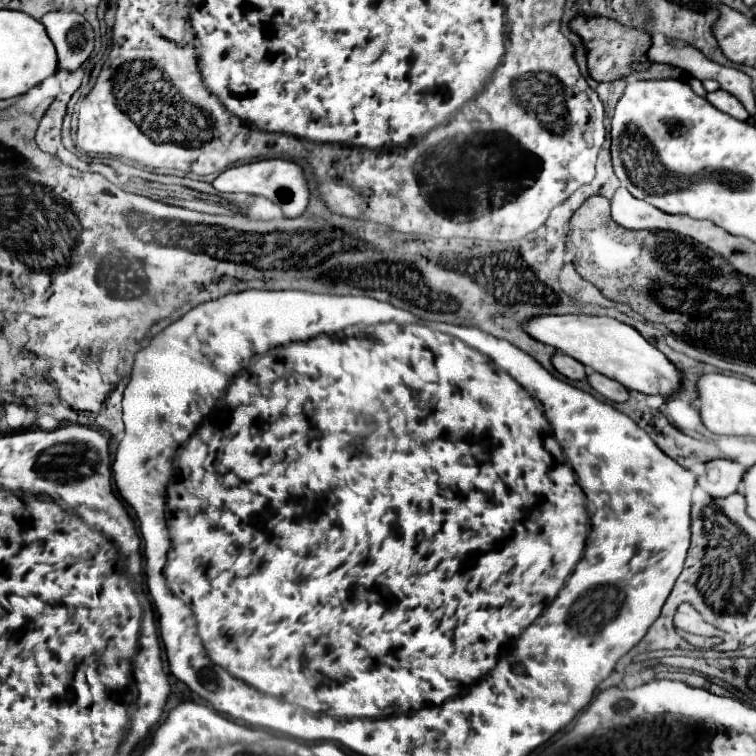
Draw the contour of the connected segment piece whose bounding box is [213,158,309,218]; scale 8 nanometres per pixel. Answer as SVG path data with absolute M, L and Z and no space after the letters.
M283 158L261 160L261 162L253 162L253 164L245 164L245 166L233 166L213 180L213 188L217 192L245 192L245 194L265 196L271 202L279 204L287 218L301 216L307 206L307 200L309 200L309 190L307 190L303 170L295 162L289 162Z

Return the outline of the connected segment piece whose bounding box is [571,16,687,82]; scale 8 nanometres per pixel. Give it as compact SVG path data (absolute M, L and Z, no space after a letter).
M577 16L571 22L571 30L577 32L585 46L587 46L587 62L589 62L589 76L597 82L613 82L619 78L677 78L677 80L687 80L687 74L681 68L669 66L669 64L657 64L653 62L647 72L633 72L629 68L629 62L633 60L643 60L647 56L647 50L651 48L651 34L645 30L629 30L629 26L621 26L617 20L611 18L585 18Z

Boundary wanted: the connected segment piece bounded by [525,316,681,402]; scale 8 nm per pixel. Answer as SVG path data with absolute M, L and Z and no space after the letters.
M537 316L525 324L525 330L535 340L555 346L559 352L591 368L593 374L589 374L589 384L611 402L627 402L629 390L641 394L657 394L663 398L681 392L681 370L653 344L649 344L635 328L619 320L605 316Z

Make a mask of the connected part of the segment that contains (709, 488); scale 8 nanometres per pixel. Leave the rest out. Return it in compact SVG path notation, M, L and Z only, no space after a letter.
M711 460L705 466L705 474L697 478L697 484L711 498L725 498L737 490L743 472L745 468L731 460Z

